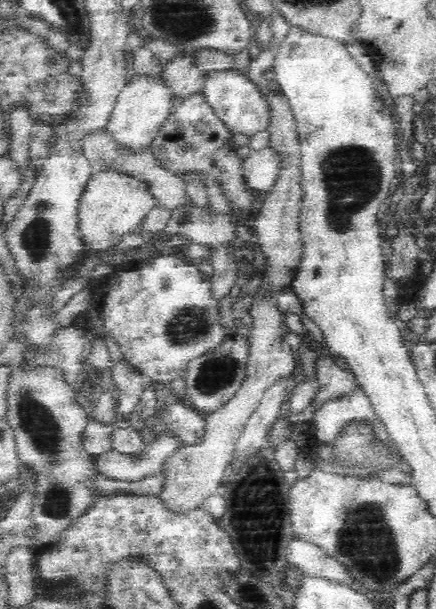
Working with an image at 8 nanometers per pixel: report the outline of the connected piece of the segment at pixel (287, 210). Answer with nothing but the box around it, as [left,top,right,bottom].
[157,90,304,515]

